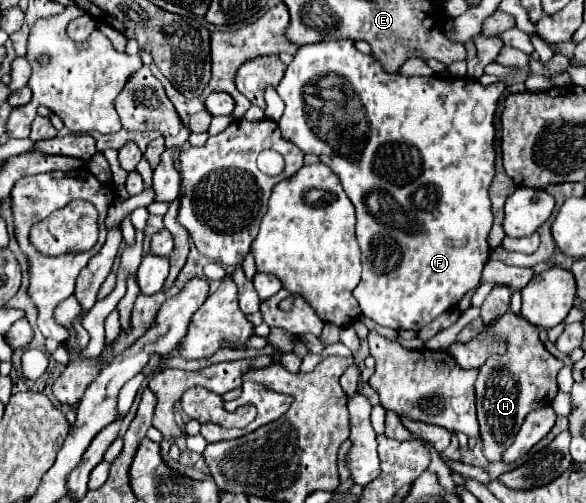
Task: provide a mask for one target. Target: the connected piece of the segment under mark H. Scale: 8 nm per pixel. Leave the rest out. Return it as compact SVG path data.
M507 311L505 315L497 317L489 327L489 333L495 341L507 343L507 351L505 355L487 357L487 361L479 367L475 393L477 419L481 425L483 439L483 455L489 461L499 461L505 449L513 443L525 417L539 407L551 405L553 397L557 395L555 377L563 363L545 349L543 341L539 339L539 329L533 327L521 315L515 315L513 311Z

